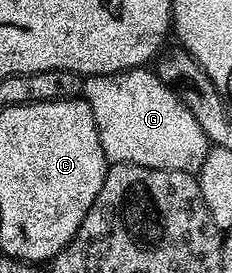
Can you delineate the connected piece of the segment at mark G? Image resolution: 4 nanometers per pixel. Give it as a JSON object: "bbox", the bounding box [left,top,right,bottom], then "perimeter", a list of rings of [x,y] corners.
{"bbox":[82,67,210,174],"perimeter":[[[148,67],[83,78],[82,97],[94,111],[104,158],[113,165],[137,165],[195,174],[210,144],[181,94]]]}

